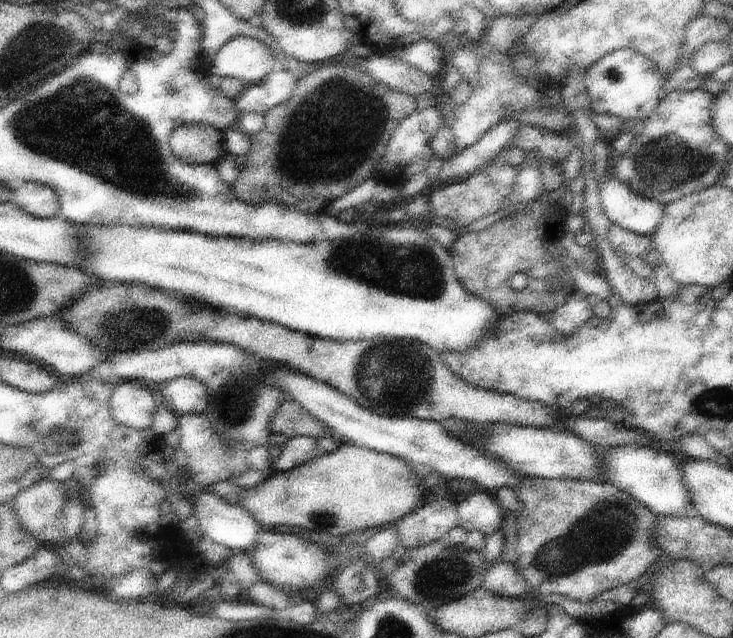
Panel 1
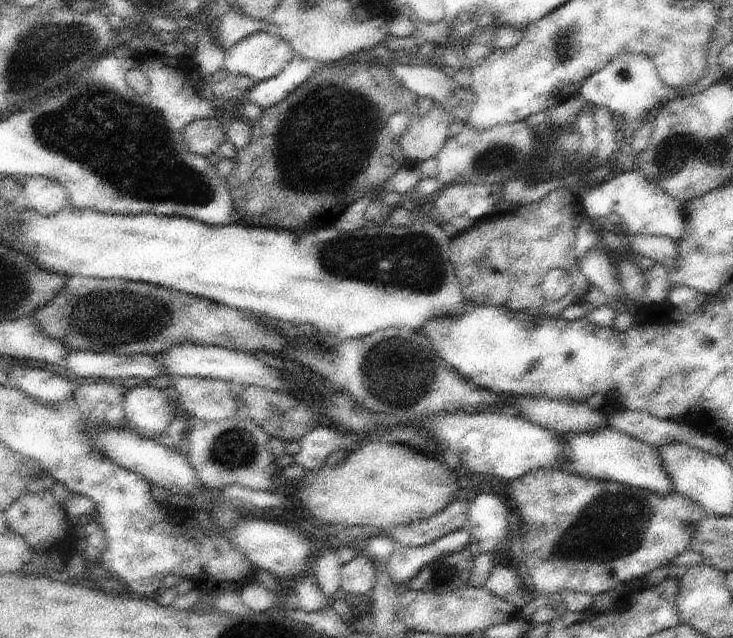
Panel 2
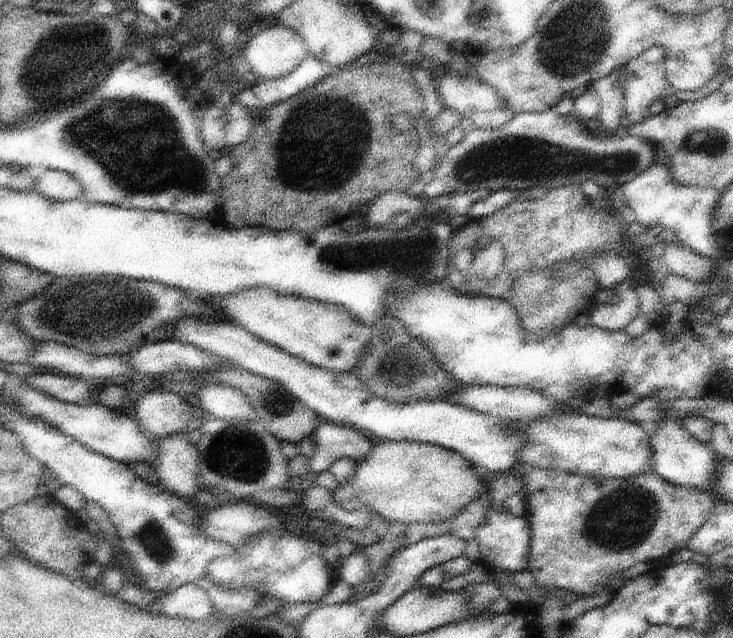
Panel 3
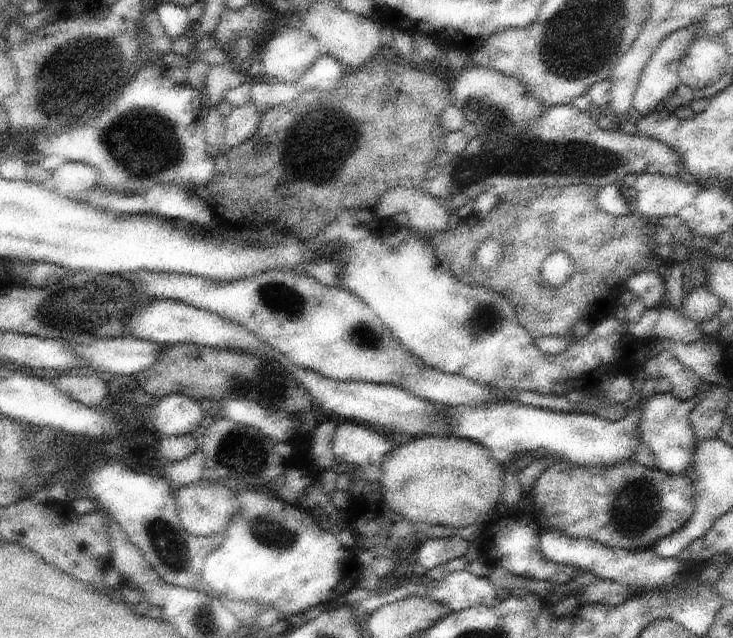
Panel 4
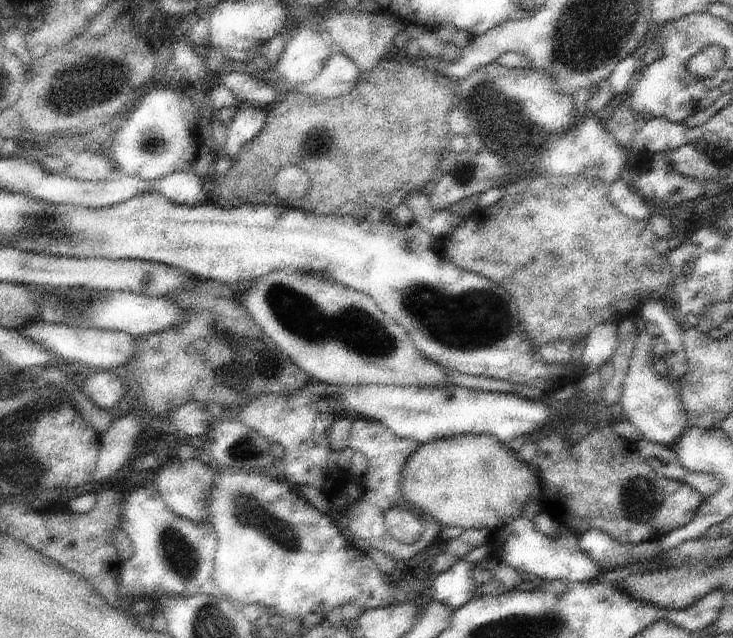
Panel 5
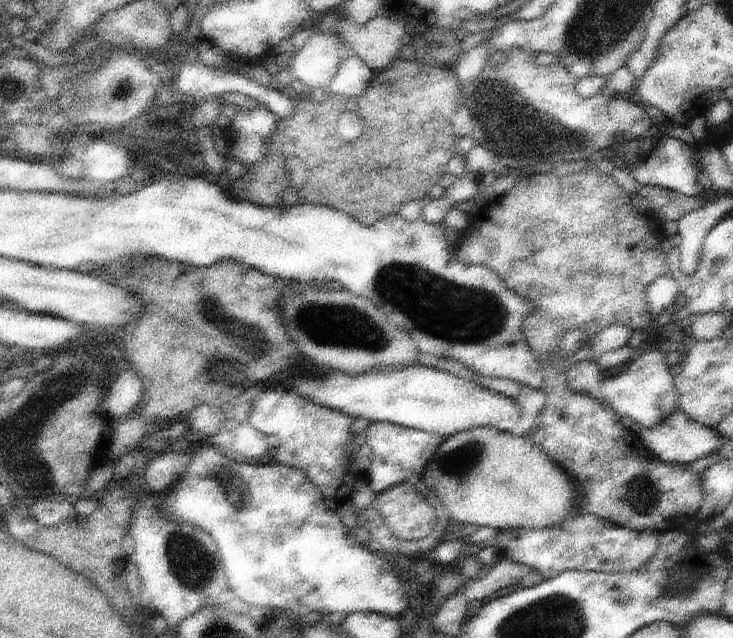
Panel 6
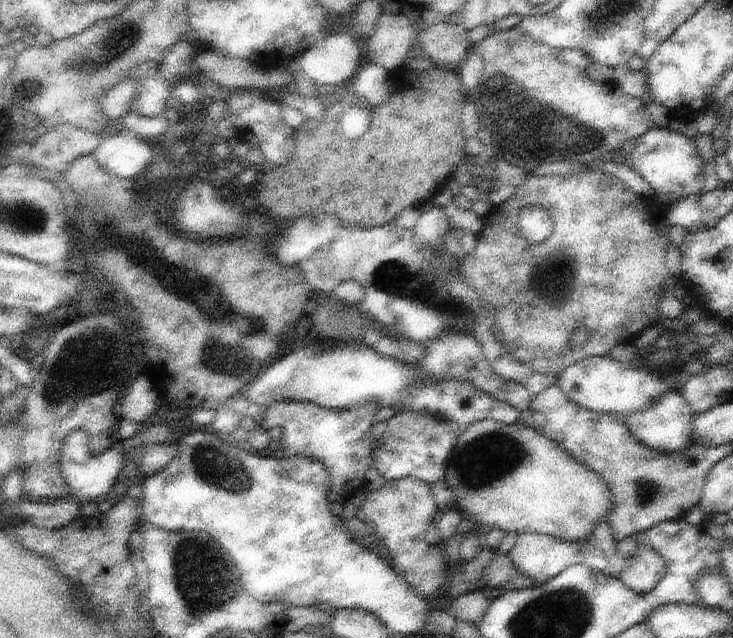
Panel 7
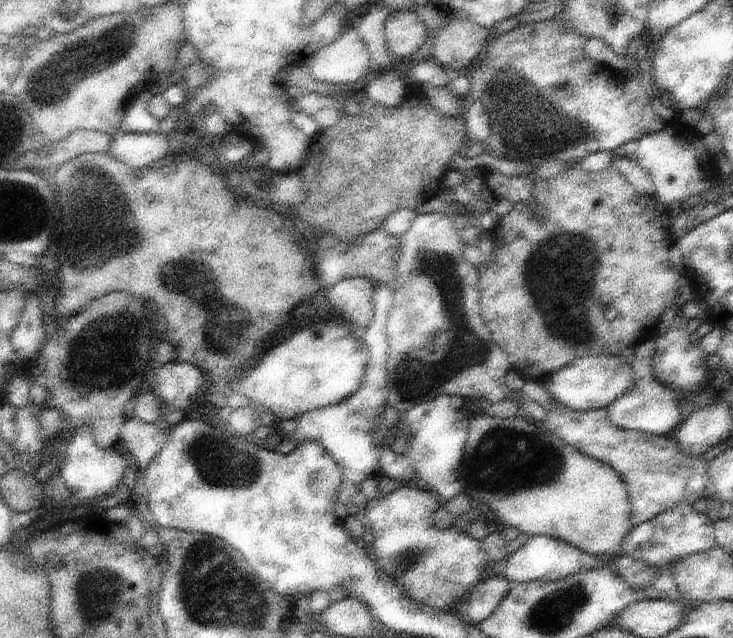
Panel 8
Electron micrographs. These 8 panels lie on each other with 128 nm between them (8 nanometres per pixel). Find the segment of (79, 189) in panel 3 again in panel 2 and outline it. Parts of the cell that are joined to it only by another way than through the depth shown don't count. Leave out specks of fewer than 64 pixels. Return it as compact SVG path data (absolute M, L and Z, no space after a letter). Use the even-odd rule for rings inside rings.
M44 175L31 176L23 183L24 190L26 190L26 206L37 210L42 214L54 214L62 210L68 203L71 202L69 190L52 177L45 177Z

